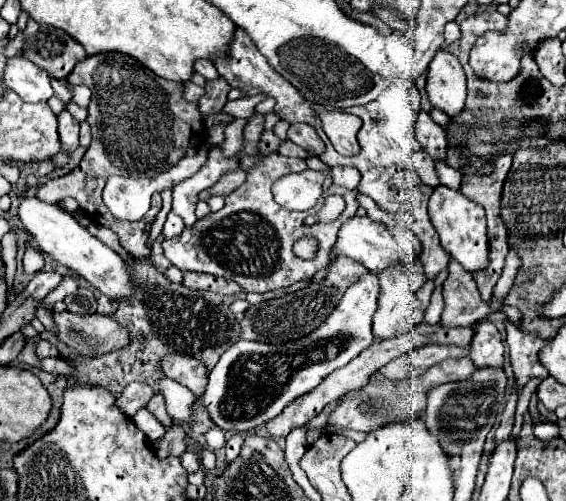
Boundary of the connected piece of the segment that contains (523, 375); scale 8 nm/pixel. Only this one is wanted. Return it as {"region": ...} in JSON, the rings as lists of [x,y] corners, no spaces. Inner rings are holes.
{"region":[[[506,319],[506,343],[510,347],[510,361],[516,375],[516,393],[522,395],[524,385],[530,379],[546,379],[548,371],[538,361],[538,351],[544,347],[544,339],[524,333],[512,321]]]}

